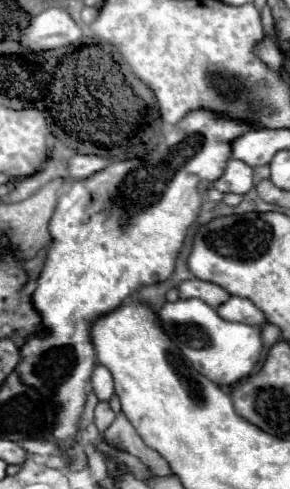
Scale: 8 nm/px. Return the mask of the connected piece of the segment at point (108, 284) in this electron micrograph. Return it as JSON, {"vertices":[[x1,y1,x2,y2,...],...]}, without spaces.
{"vertices":[[207,108,193,110,165,134,165,140,145,160,133,158,111,162,101,172,95,172,85,180,75,180,59,196,55,214,49,222,53,242,33,292,33,306,41,314,45,336,27,340,21,350,23,360,17,364,17,372,27,386,35,388,61,408,55,418,55,438,61,448,75,446,73,434,77,434,77,418,85,406,87,384,95,366,95,350,89,340,91,322,121,306,121,302,139,286,171,278,177,254,183,248,189,226,199,216,205,192,223,174,227,160,231,158,233,140,251,128,253,124,241,118,229,118]]}

